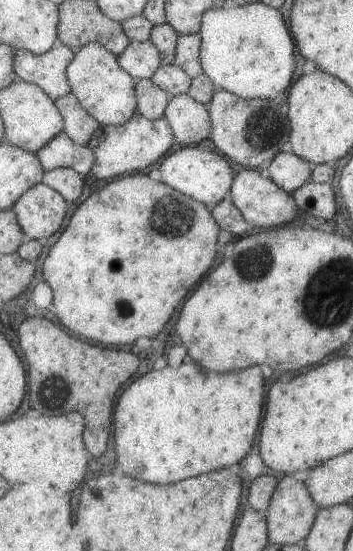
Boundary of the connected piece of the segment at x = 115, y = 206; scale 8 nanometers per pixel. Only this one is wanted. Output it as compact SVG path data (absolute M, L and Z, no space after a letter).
M131 173L123 175L122 178L107 183L105 189L93 193L81 204L75 214L71 216L66 230L50 249L42 271L45 281L54 291L51 309L57 315L60 323L73 333L77 333L81 337L87 337L87 339L93 339L93 341L103 343L103 345L125 346L135 343L139 337L152 339L155 335L159 335L161 329L165 329L165 325L171 321L171 317L175 315L181 301L191 294L191 289L195 289L219 263L221 258L218 241L222 230L220 223L216 220L214 213L209 211L207 204L197 201L194 197L175 189L162 180L155 181L155 179L151 179L148 174Z

